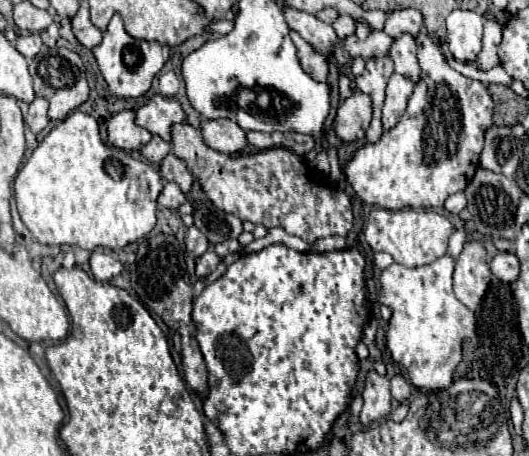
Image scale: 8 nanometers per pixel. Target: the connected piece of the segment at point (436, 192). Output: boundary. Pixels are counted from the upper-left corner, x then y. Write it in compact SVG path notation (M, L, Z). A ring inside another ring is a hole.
M424 29L416 43L422 79L406 113L378 143L356 151L344 169L356 195L364 203L384 209L442 209L452 193L462 191L472 181L484 147L484 133L492 127L494 101L488 85L454 71Z

